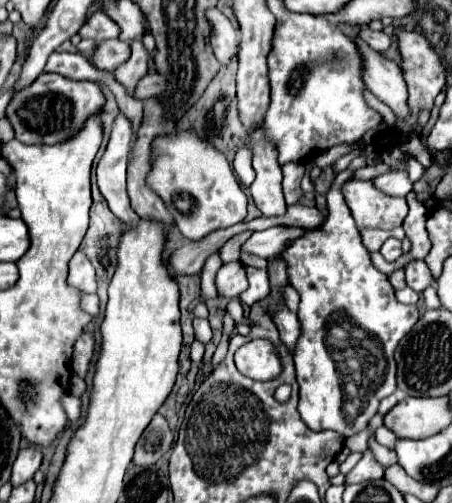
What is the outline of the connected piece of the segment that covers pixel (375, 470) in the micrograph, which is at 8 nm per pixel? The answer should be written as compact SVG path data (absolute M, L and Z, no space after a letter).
M365 450L357 466L347 474L347 484L365 482L365 480L379 480L383 478L383 466L375 460L371 450Z

